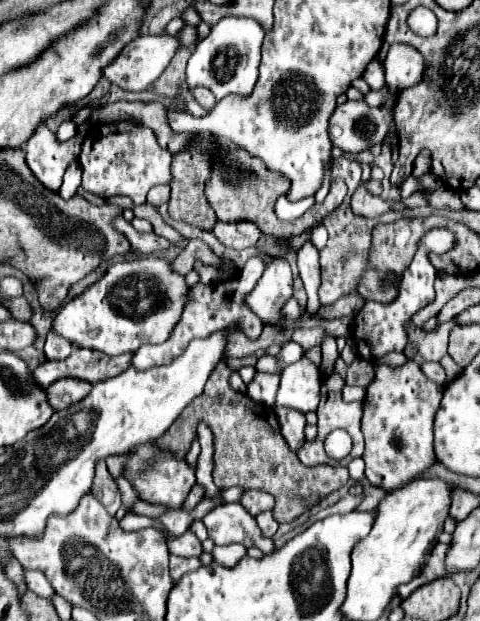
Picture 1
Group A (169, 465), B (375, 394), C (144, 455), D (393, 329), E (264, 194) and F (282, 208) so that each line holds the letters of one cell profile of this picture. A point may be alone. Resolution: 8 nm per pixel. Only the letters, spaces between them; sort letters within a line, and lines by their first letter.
A C
B
D
E
F

